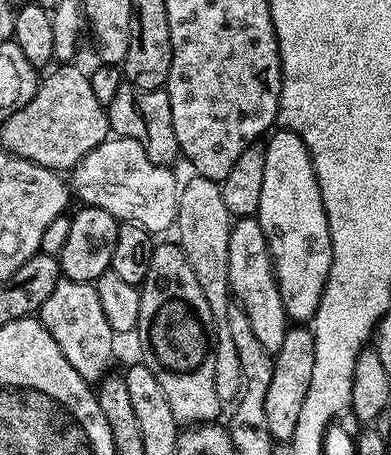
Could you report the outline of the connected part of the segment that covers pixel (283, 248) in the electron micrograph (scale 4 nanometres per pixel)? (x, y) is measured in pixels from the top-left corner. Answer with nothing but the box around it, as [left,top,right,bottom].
[255,128,333,323]

